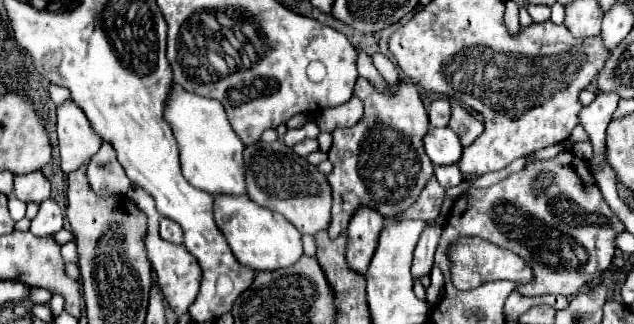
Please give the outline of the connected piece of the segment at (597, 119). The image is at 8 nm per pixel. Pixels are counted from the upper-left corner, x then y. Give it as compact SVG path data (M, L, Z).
M598 94L594 102L580 110L580 126L590 134L590 140L594 144L594 158L602 158L604 150L604 138L606 138L606 126L612 120L612 112L616 110L618 96L616 94Z

